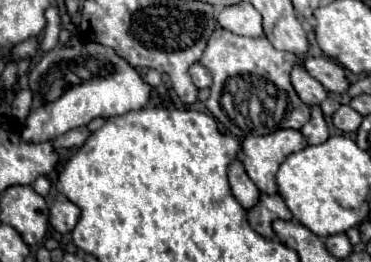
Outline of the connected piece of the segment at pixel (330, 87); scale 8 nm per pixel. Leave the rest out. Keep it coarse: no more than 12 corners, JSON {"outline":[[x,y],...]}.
{"outline":[[309,57],[305,71],[329,93],[345,93],[343,67],[325,57]]}

